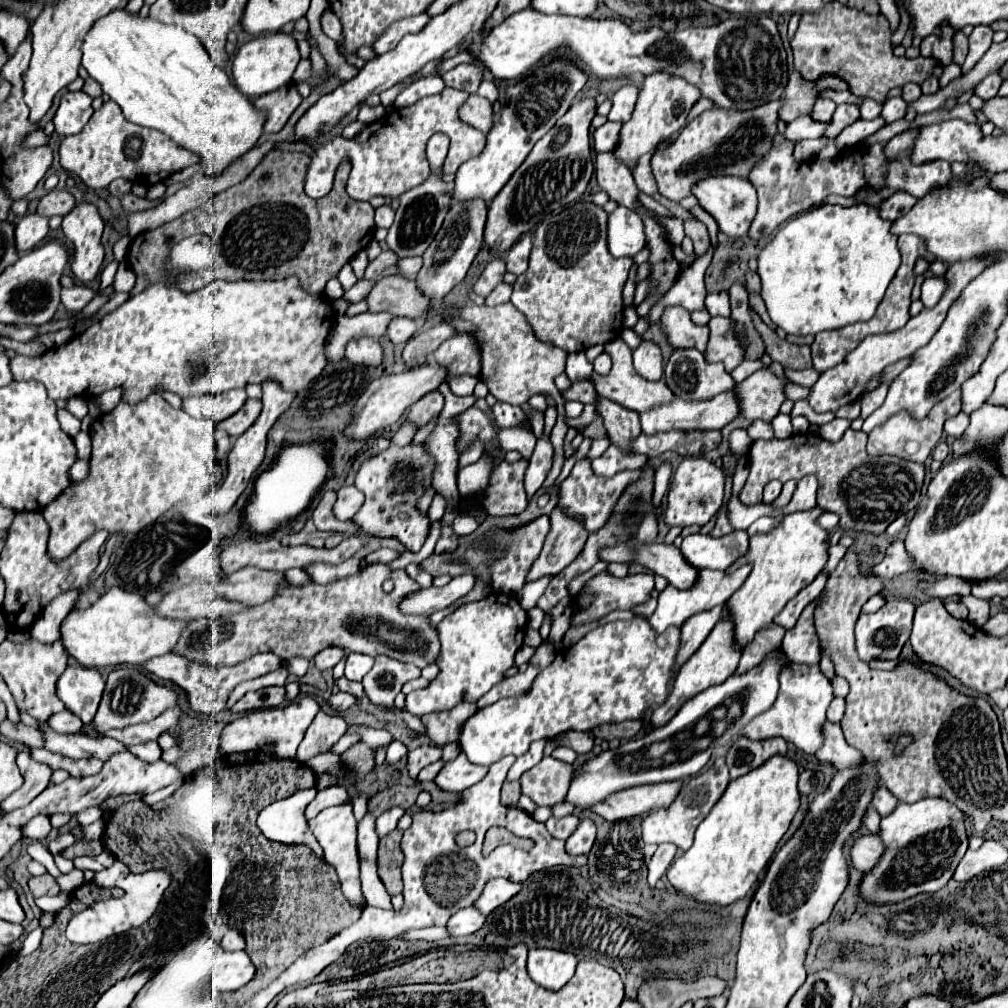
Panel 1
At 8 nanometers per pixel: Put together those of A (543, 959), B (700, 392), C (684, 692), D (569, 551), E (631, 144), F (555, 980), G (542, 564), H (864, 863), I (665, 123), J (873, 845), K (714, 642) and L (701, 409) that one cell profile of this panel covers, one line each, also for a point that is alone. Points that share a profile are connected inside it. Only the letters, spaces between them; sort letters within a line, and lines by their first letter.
A F
B
C K
D G
E I
H J
L

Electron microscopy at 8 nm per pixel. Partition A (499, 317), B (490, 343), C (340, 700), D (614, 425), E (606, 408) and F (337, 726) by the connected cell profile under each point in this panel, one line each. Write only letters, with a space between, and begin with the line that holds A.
A B
C
D E
F

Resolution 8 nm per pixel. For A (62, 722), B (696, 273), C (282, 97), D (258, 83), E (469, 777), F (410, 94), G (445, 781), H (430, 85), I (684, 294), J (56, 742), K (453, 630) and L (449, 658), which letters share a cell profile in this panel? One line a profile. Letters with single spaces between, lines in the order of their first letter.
A
B I
C
D
E G
F H
J
K L

